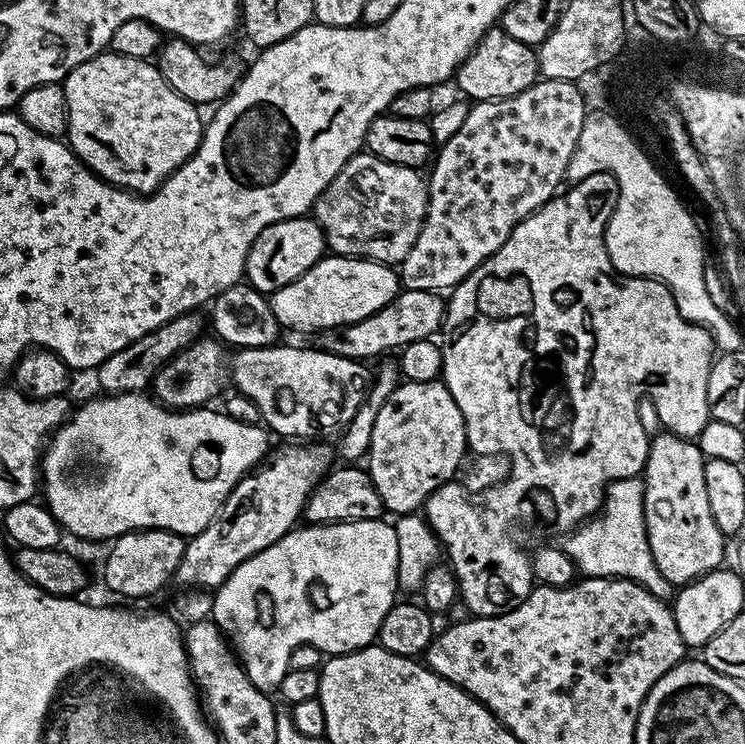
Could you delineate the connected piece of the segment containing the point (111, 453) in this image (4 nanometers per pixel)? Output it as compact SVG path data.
M122 392L119 394L100 394L97 400L88 400L80 409L73 411L69 419L62 425L64 432L64 452L45 451L42 456L42 496L52 516L60 523L61 529L80 540L105 540L111 542L127 532L138 532L145 528L161 528L167 532L177 532L185 538L196 536L216 517L216 512L226 502L226 498L234 490L234 486L246 473L251 472L261 460L269 455L269 433L259 423L247 424L234 422L222 410L216 412L212 406L201 406L187 410L165 408L151 395L138 392Z

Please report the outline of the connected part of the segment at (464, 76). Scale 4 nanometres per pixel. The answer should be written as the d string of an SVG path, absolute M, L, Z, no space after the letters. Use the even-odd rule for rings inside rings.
M497 26L480 39L478 46L457 68L454 84L457 84L465 92L463 95L472 102L505 100L507 96L522 94L522 90L536 83L539 76L540 57L537 49L526 42L518 42L518 38L510 38L510 34Z

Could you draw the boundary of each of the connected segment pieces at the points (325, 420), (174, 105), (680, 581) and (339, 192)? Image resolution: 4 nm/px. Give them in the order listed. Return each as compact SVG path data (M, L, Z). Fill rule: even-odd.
M277 342L270 348L242 348L233 355L230 360L230 384L237 393L250 402L260 412L260 420L273 433L277 432L284 438L308 438L312 432L312 419L320 415L320 424L324 428L332 428L348 424L354 414L360 409L360 405L366 399L366 393L370 387L370 372L359 360L351 360L345 356L339 356L333 352L324 352L318 346L312 348L291 348L285 342Z
M105 50L99 56L92 56L86 62L79 64L71 74L64 77L62 83L64 85L64 93L66 94L66 110L68 111L66 143L72 149L72 153L90 171L96 176L101 176L108 184L115 184L118 188L127 188L129 192L135 192L137 194L154 192L163 184L165 178L172 175L173 172L177 172L195 154L202 142L206 124L203 119L200 121L201 109L189 102L186 98L182 98L182 94L178 94L178 90L174 90L174 86L170 86L170 82L166 82L166 78L162 78L162 74L158 71L151 59L145 58L139 60L133 56L123 56L117 52Z
M667 430L653 435L648 445L642 473L646 534L658 570L674 586L686 585L725 563L726 537L718 530L718 522L714 522L706 499L705 459L699 443L674 436Z
M361 150L338 170L314 205L314 219L324 232L324 243L337 256L399 265L410 254L428 209L428 182L415 168L386 162Z

